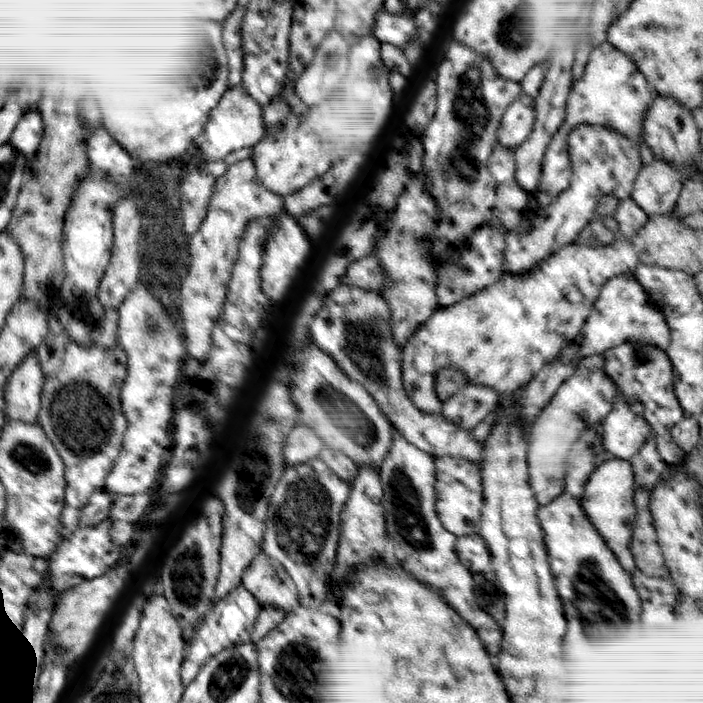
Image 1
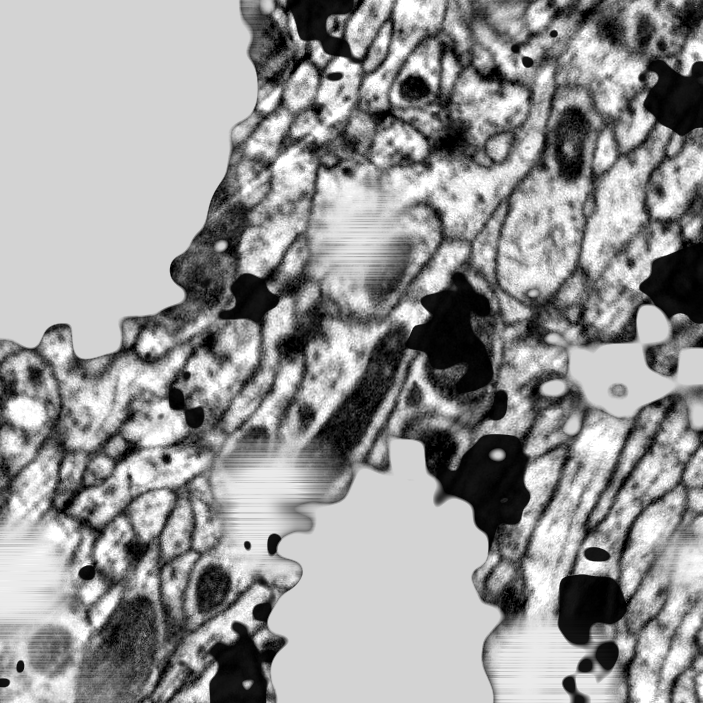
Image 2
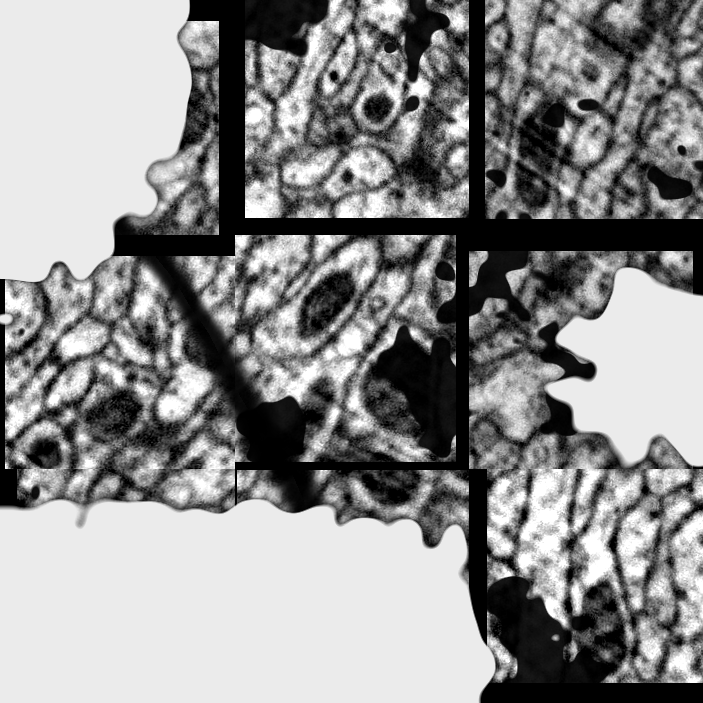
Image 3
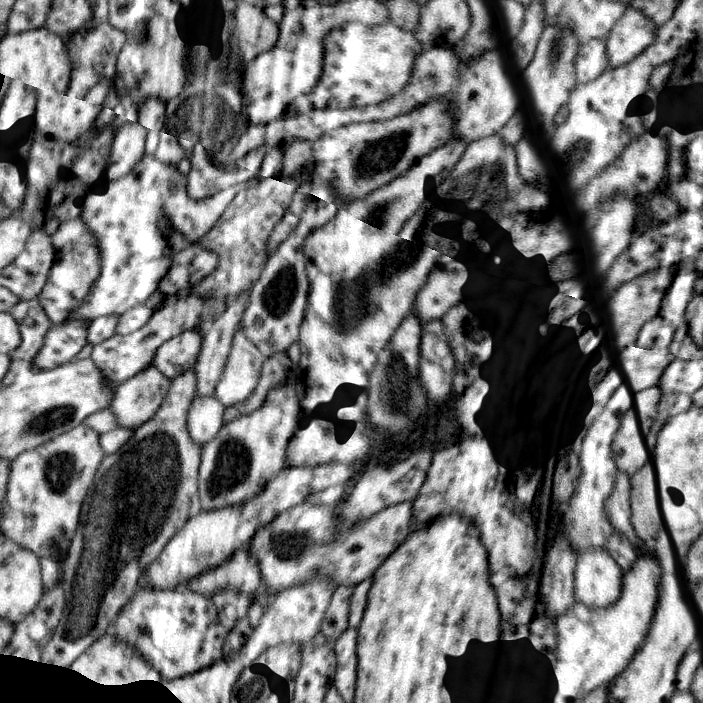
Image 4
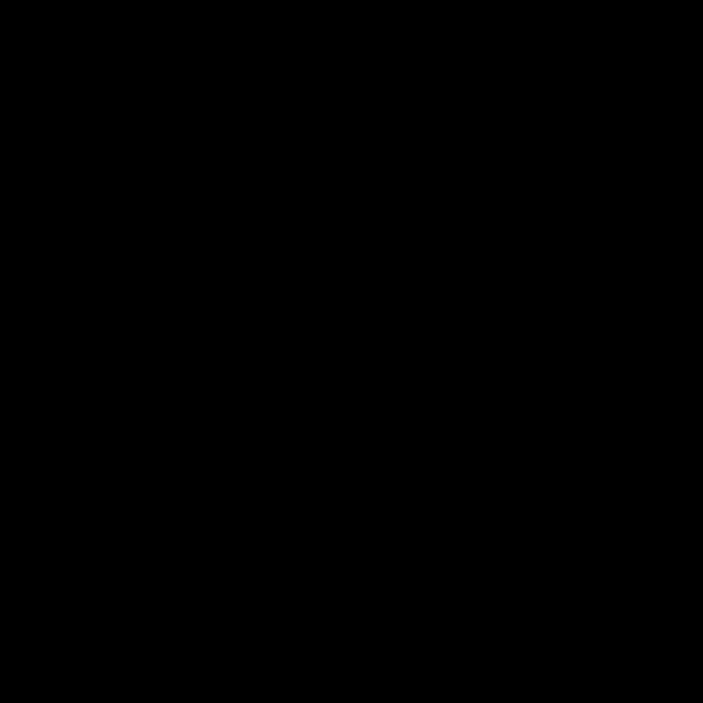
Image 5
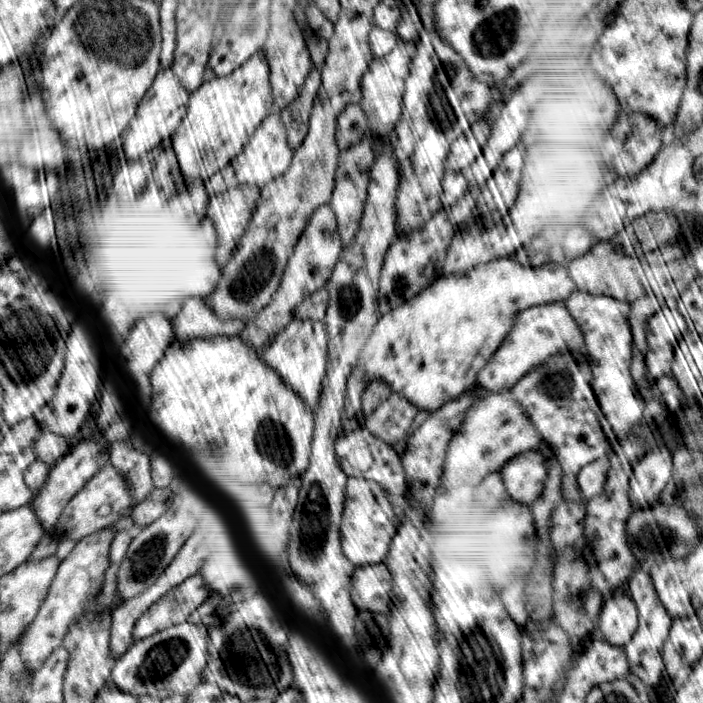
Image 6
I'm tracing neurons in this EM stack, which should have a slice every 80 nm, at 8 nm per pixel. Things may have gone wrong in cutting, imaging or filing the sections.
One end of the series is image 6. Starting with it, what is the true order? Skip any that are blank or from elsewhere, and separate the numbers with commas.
6, 1, 3, 2, 4

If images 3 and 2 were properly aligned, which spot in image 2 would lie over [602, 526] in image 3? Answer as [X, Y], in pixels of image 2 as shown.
[619, 517]

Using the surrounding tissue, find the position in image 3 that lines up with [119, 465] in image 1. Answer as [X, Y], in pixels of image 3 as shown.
[129, 463]

